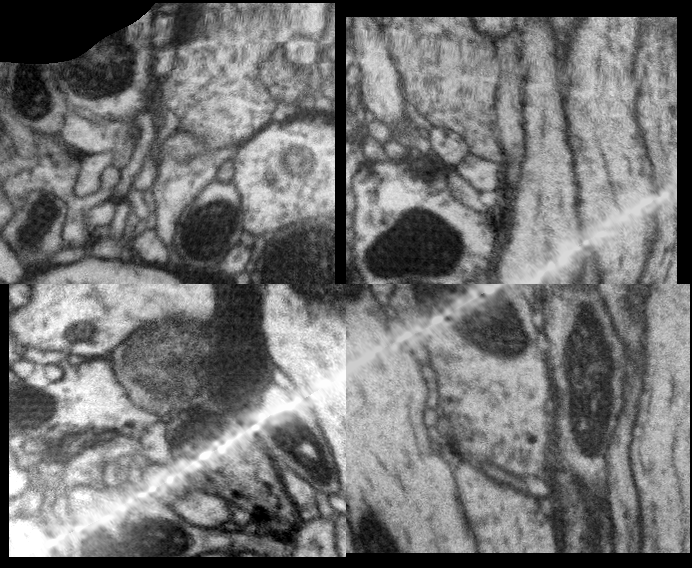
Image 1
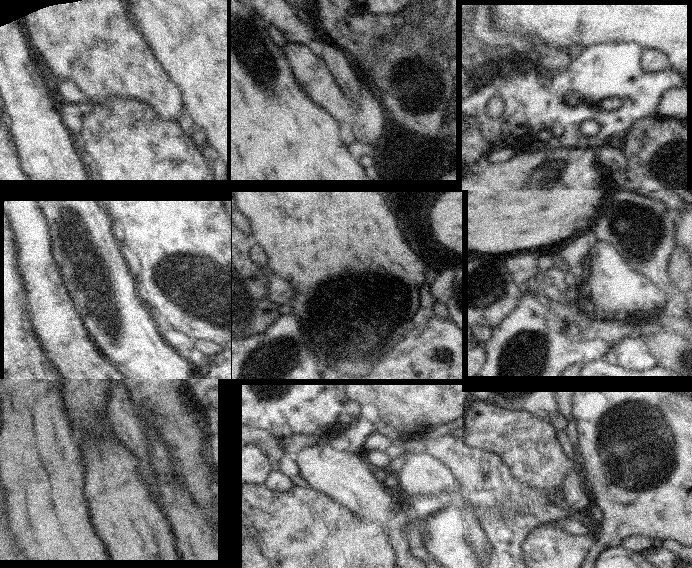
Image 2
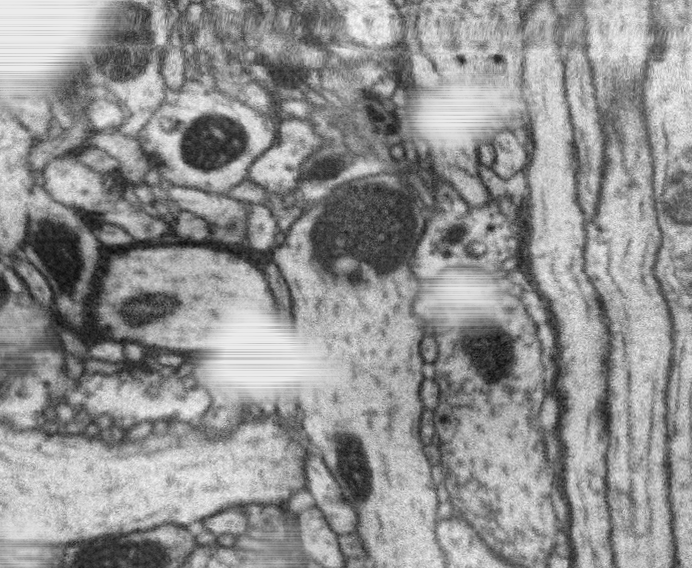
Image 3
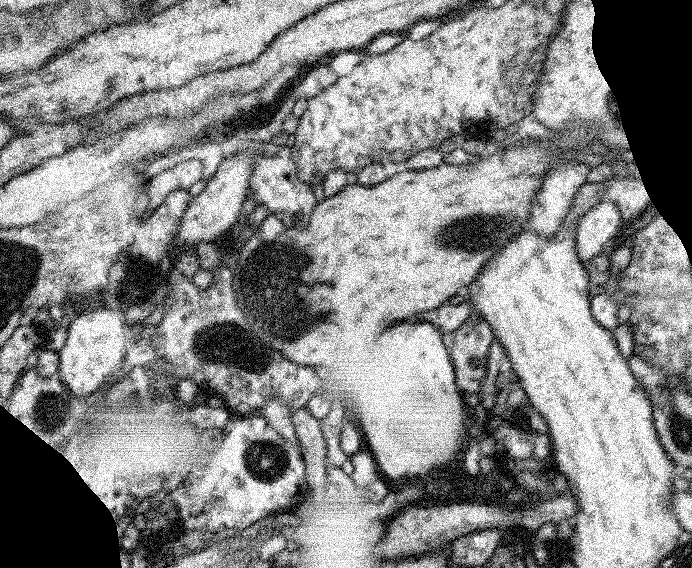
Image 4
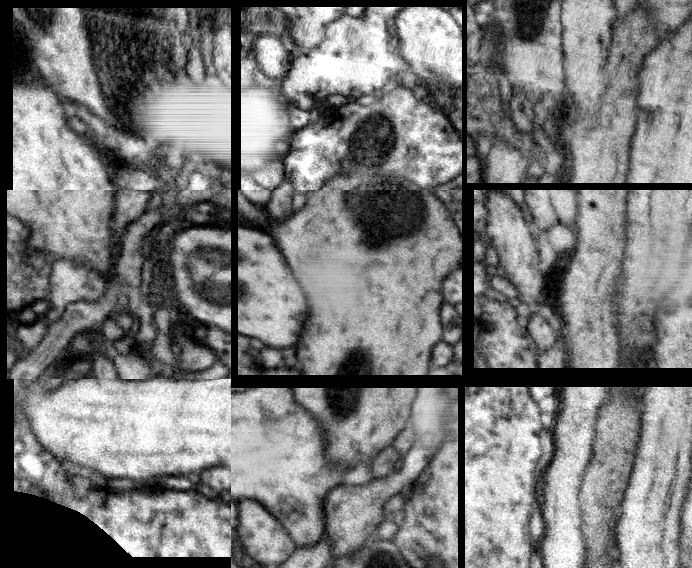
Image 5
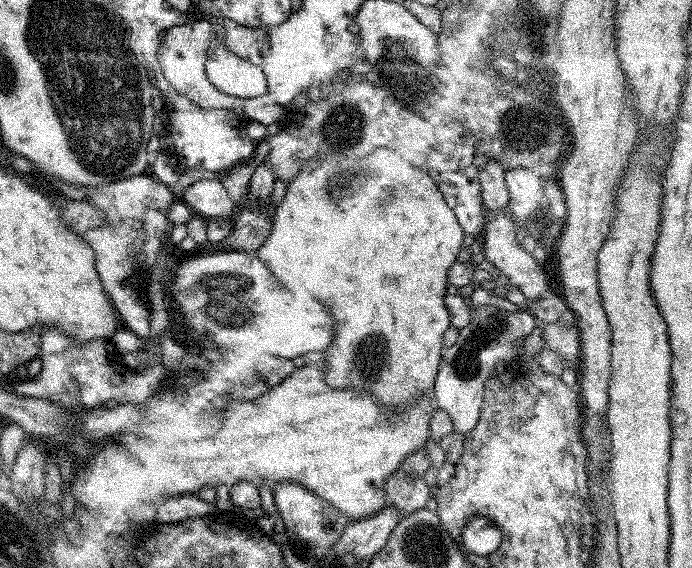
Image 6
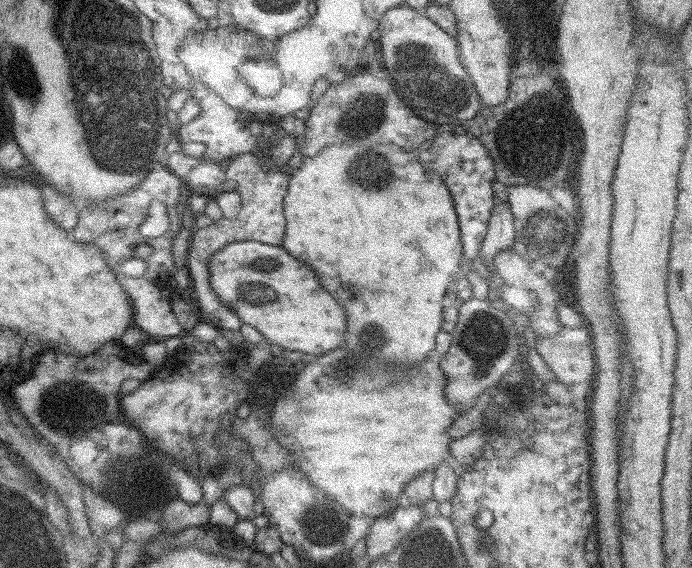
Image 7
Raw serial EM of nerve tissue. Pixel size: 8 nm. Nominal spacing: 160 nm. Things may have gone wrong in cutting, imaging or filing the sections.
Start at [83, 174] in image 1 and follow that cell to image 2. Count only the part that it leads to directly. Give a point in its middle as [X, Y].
[529, 349]

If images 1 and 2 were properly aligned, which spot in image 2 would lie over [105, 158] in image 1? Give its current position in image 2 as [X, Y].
[603, 331]

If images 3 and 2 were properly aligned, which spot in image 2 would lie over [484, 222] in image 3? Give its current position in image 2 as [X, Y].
[251, 391]

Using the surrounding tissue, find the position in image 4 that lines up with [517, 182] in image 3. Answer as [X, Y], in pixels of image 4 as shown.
[194, 163]

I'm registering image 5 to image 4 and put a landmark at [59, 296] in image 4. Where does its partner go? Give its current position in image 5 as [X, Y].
[481, 21]

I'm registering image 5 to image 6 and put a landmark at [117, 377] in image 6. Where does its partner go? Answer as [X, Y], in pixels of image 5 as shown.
[118, 335]

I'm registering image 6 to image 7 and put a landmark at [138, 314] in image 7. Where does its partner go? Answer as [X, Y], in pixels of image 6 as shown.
[131, 325]

